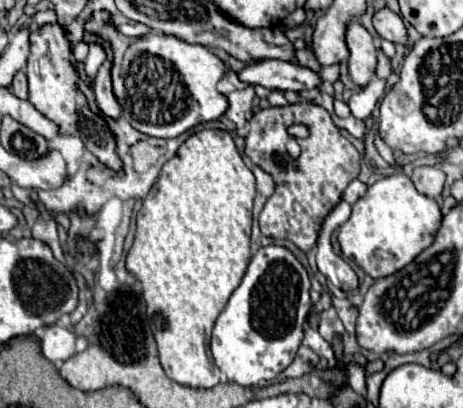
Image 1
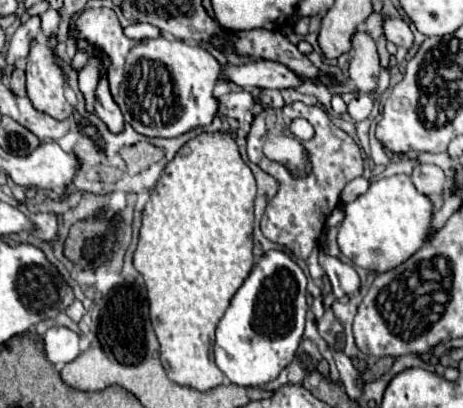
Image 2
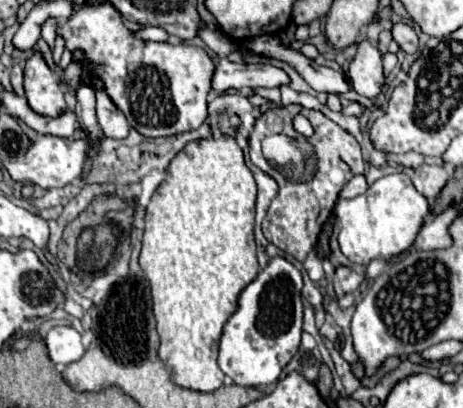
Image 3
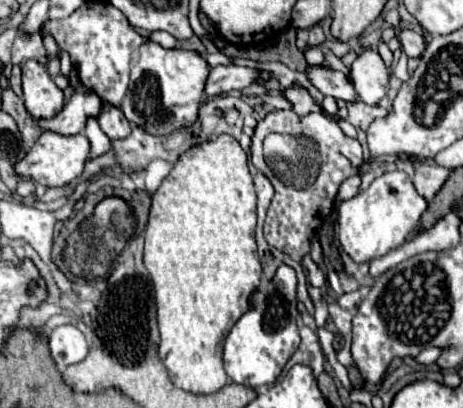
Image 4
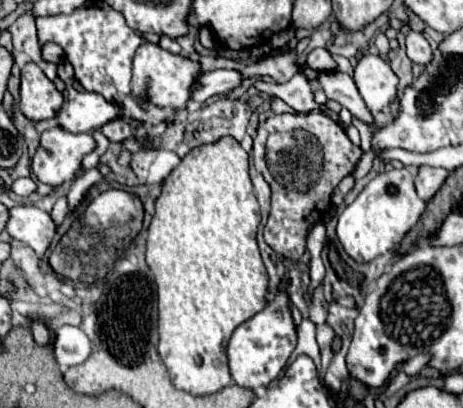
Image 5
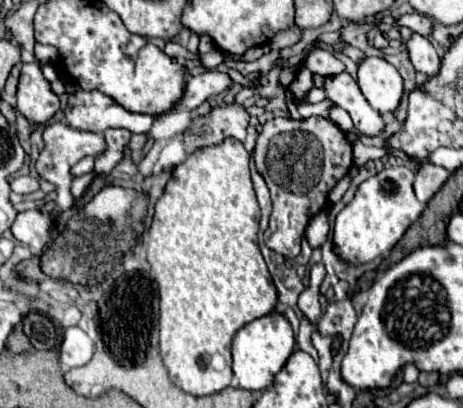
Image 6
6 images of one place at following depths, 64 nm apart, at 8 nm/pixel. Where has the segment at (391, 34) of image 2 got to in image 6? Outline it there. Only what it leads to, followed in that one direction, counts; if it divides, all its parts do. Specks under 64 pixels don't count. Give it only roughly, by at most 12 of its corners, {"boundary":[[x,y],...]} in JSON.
{"boundary":[[426,36],[406,42],[410,60],[426,76],[436,74],[440,56]]}

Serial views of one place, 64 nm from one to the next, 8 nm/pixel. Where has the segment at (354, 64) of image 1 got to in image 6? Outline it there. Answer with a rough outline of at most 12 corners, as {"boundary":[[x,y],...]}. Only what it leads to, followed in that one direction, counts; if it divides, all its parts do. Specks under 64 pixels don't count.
{"boundary":[[364,58],[358,86],[368,104],[394,112],[402,78],[384,58]]}

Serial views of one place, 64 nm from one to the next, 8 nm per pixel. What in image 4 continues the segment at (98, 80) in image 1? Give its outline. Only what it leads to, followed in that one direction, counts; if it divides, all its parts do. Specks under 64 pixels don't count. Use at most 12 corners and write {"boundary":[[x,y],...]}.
{"boundary":[[102,100],[98,124],[110,140],[126,138],[124,114]]}

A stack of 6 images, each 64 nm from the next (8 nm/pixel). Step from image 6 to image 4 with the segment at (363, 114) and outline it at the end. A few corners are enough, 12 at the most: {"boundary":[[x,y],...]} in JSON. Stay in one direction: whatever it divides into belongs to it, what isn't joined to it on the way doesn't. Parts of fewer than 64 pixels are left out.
{"boundary":[[326,66],[306,76],[324,96],[356,98],[350,78]]}

